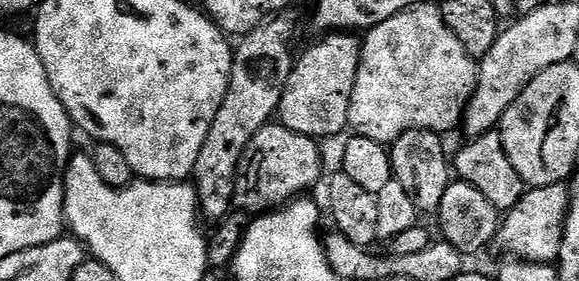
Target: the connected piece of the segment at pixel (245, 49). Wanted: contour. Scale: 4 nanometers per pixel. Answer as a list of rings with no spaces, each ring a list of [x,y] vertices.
[[[273,16],[263,22],[258,28],[243,35],[235,43],[232,56],[232,71],[230,84],[226,88],[226,100],[222,100],[222,108],[218,108],[218,116],[214,116],[214,124],[210,124],[210,132],[206,132],[206,144],[202,144],[202,152],[198,152],[198,160],[192,169],[191,185],[196,187],[196,204],[205,219],[212,224],[219,223],[227,218],[233,209],[232,197],[238,164],[242,160],[242,152],[254,140],[254,136],[263,126],[273,121],[274,115],[279,111],[282,92],[286,80],[292,71],[294,53],[292,54],[292,37],[296,34],[296,22],[292,16]]]

